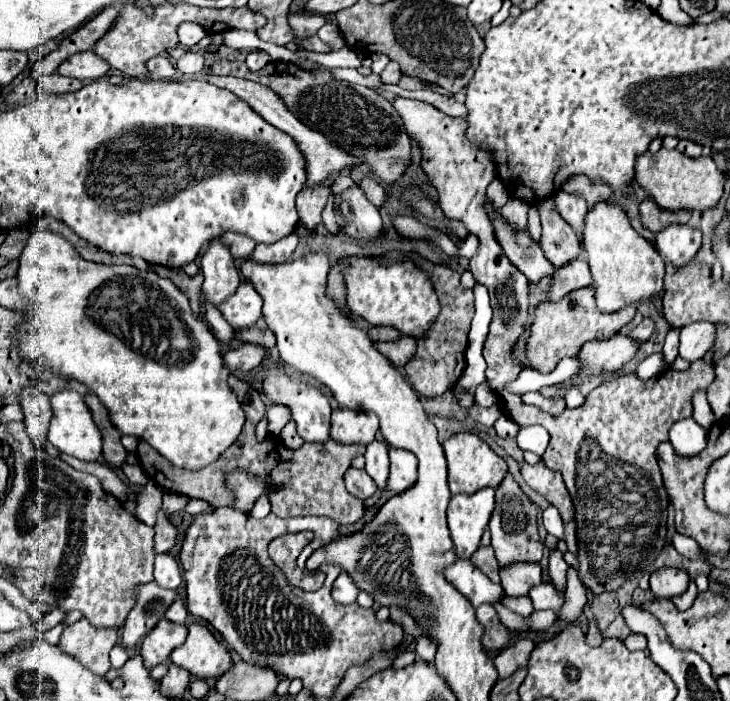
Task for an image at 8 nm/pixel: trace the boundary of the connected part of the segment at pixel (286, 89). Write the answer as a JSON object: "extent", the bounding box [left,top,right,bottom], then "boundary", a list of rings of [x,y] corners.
{"extent":[209,60,411,184],"boundary":[[[219,60],[209,70],[211,74],[247,78],[271,88],[277,96],[281,96],[281,100],[297,120],[317,132],[323,132],[329,140],[335,140],[335,144],[353,152],[353,156],[363,158],[369,170],[383,184],[397,182],[411,164],[411,140],[405,124],[391,102],[377,94],[373,88],[341,82],[331,74],[329,68],[309,72],[301,70],[293,62],[271,62],[261,72],[251,72],[245,62]]]}

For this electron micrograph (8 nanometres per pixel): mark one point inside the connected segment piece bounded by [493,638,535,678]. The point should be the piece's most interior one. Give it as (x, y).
(516, 655)

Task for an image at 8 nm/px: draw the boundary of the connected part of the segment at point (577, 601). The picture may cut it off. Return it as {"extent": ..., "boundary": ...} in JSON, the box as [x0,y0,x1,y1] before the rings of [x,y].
{"extent":[559,566,587,624],"boundary":[[[569,566],[567,570],[567,588],[565,591],[565,603],[559,618],[567,624],[573,624],[583,614],[583,608],[587,604],[585,598],[585,586],[579,582],[577,570]]]}

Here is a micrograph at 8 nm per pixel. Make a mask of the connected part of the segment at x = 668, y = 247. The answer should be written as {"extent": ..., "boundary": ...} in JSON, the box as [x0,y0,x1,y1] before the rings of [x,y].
{"extent":[657,224,701,266],"boundary":[[[671,224],[657,234],[657,250],[673,266],[685,266],[701,248],[701,230],[687,224]]]}

